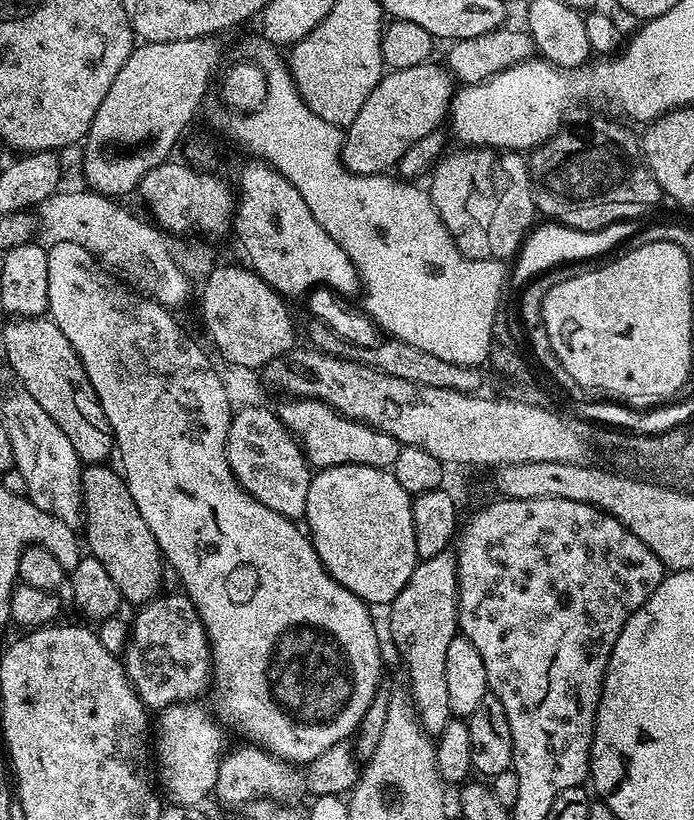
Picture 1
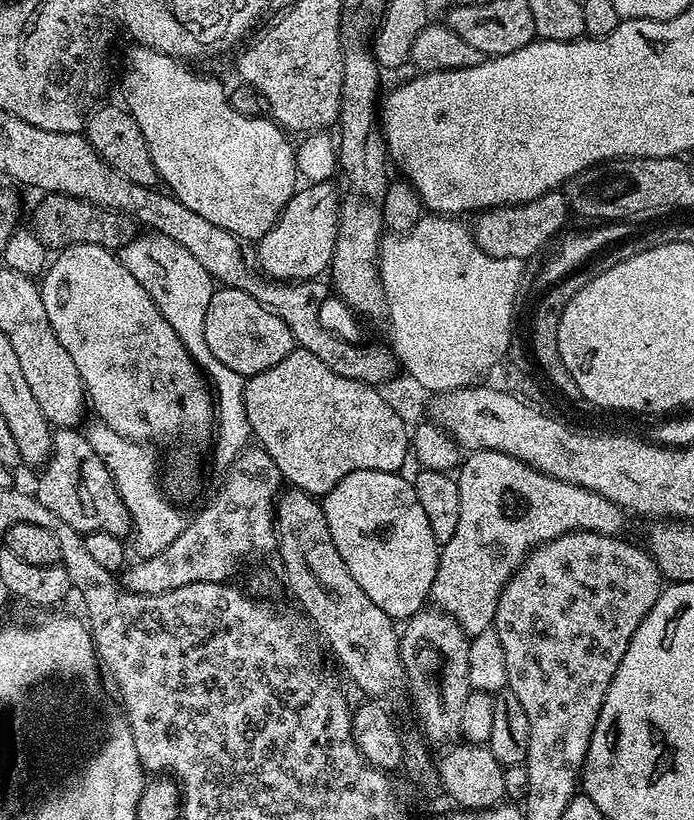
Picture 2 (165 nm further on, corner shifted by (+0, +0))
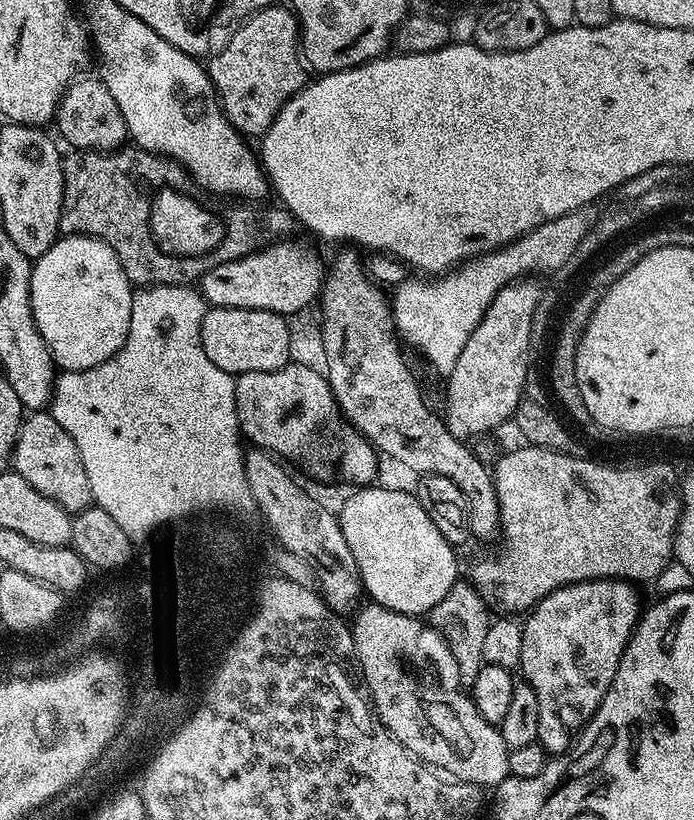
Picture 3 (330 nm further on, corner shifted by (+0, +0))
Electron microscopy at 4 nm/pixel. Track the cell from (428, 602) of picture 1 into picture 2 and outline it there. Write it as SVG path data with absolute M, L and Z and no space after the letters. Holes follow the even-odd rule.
M496 450L469 451L463 457L455 481L460 503L458 526L454 530L454 538L440 548L430 600L439 611L450 614L450 618L456 620L470 638L489 631L495 625L498 598L506 582L517 572L533 548L558 538L564 532L597 532L607 536L620 536L623 533L625 509L602 498L602 494L550 478L526 462L510 458L510 454Z

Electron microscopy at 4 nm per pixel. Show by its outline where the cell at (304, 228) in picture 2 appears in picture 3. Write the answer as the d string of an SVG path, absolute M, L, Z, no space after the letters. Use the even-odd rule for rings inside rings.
M277 242L267 248L250 253L237 260L215 264L198 281L198 291L205 305L214 308L241 308L242 310L266 310L292 318L308 303L315 301L326 279L325 265L320 265L312 248L303 248L292 242Z

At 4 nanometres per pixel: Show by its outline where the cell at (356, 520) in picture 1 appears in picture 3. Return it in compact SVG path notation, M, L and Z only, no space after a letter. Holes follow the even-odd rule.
M364 486L353 491L356 493L338 508L346 546L354 554L363 591L371 603L386 606L398 614L423 617L456 584L457 549L442 538L438 526L430 522L430 514L422 510L411 491L376 487Z

